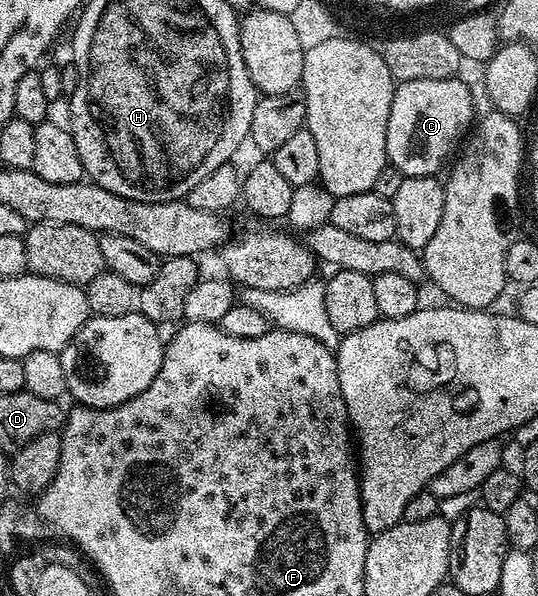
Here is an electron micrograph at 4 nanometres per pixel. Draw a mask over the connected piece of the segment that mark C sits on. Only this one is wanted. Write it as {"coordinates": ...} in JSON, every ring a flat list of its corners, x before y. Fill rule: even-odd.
{"coordinates":[[458,76,425,78,395,85,392,112,388,112,386,161,395,166,403,178,429,178,437,175,442,161,455,153,456,147,471,129,476,118,474,96,471,87,466,87,460,79]]}

